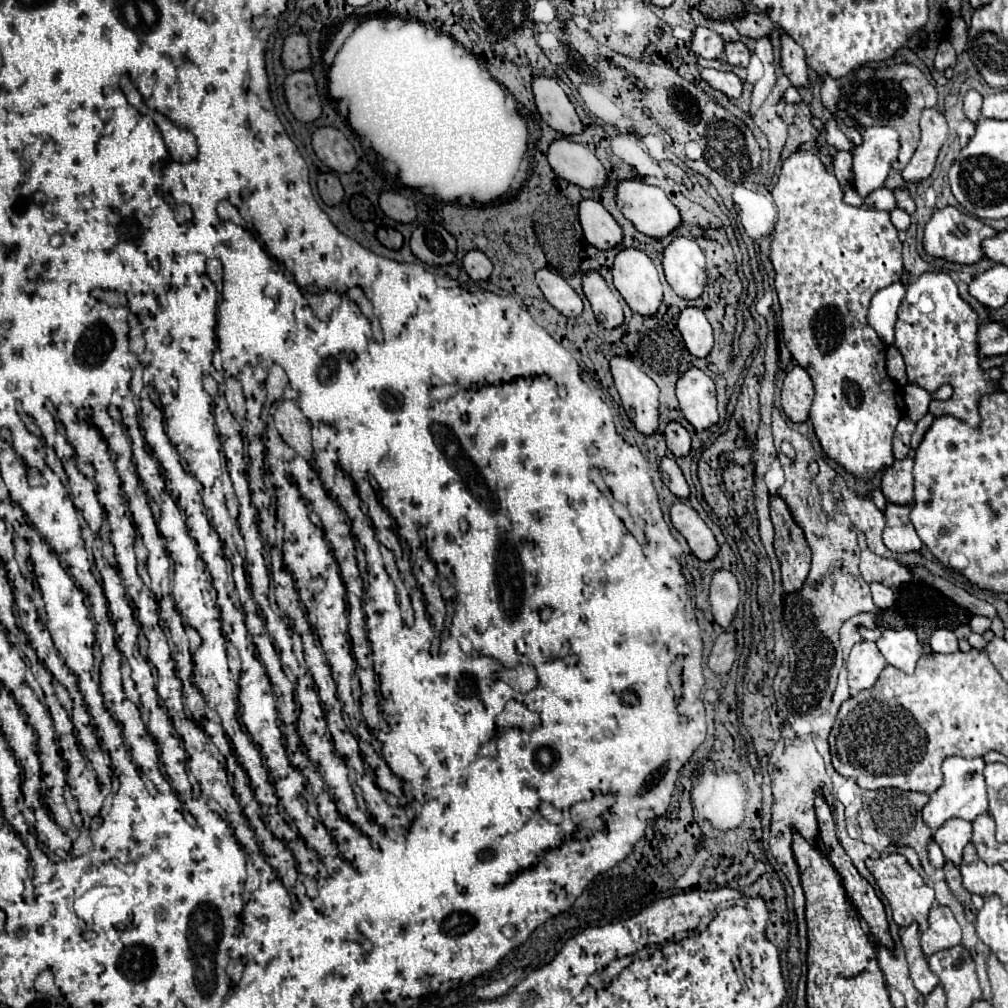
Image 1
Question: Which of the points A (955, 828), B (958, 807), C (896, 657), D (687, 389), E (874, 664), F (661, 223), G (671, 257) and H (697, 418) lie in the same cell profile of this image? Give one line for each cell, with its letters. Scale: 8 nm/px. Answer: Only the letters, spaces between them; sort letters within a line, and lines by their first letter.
A
B
C
D H
E
F
G

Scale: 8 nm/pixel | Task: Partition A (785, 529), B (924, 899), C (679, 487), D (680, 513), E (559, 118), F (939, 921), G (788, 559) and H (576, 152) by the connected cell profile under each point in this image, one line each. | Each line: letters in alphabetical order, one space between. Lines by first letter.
A G
B
C
D
E
F
H

